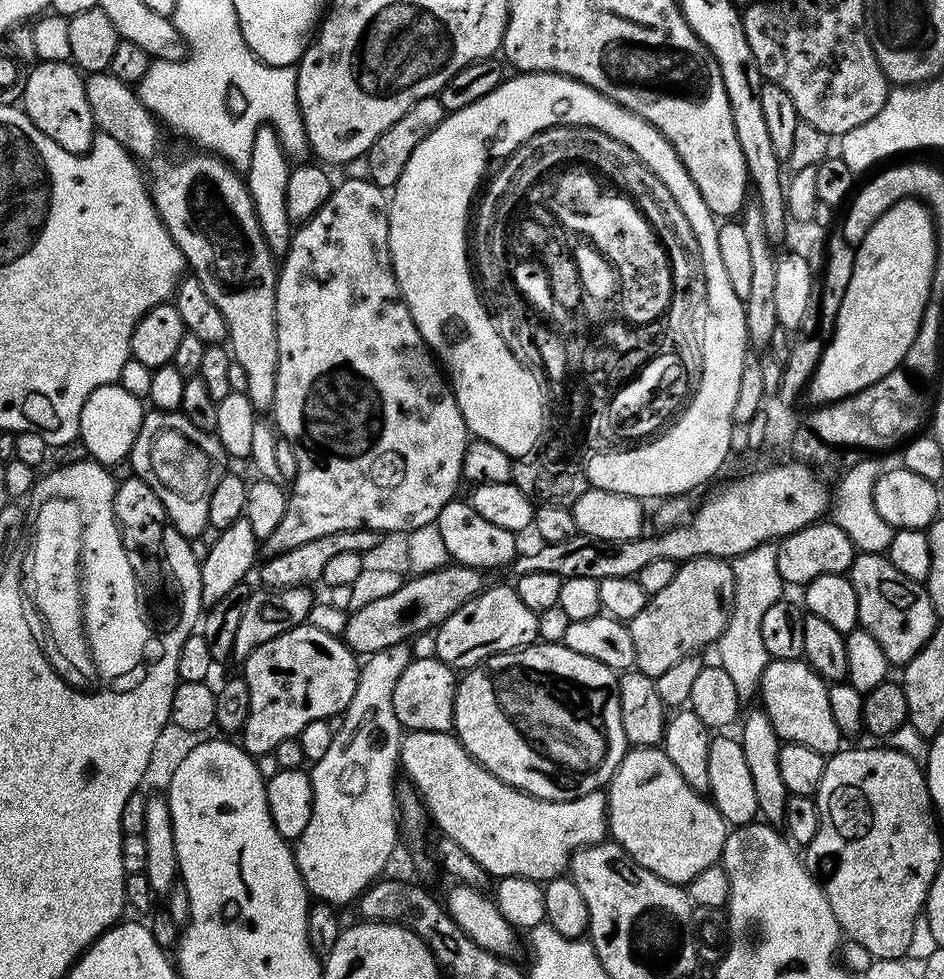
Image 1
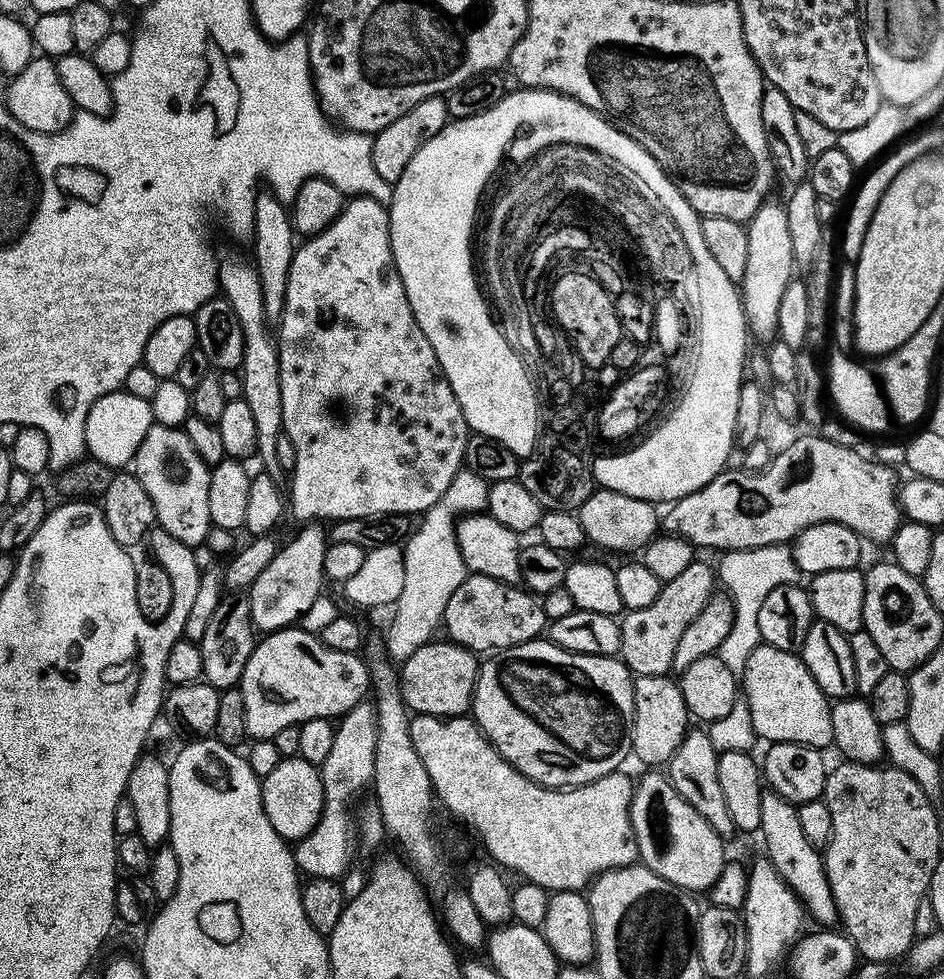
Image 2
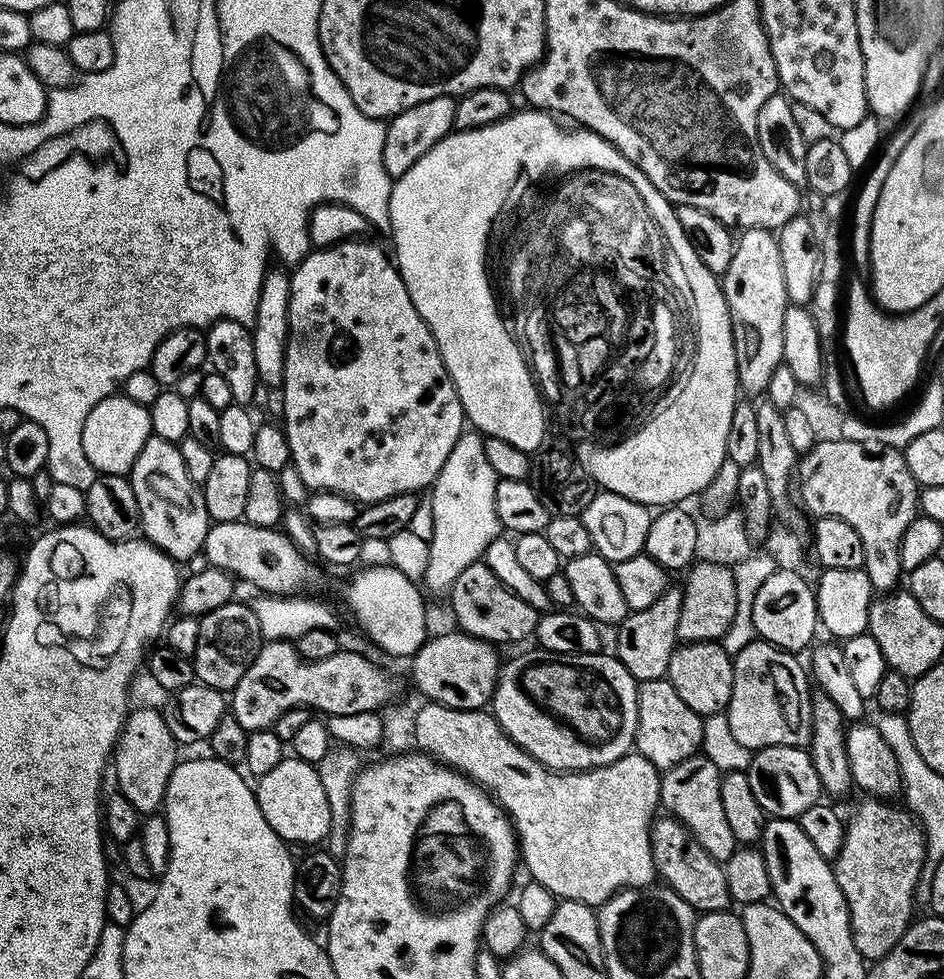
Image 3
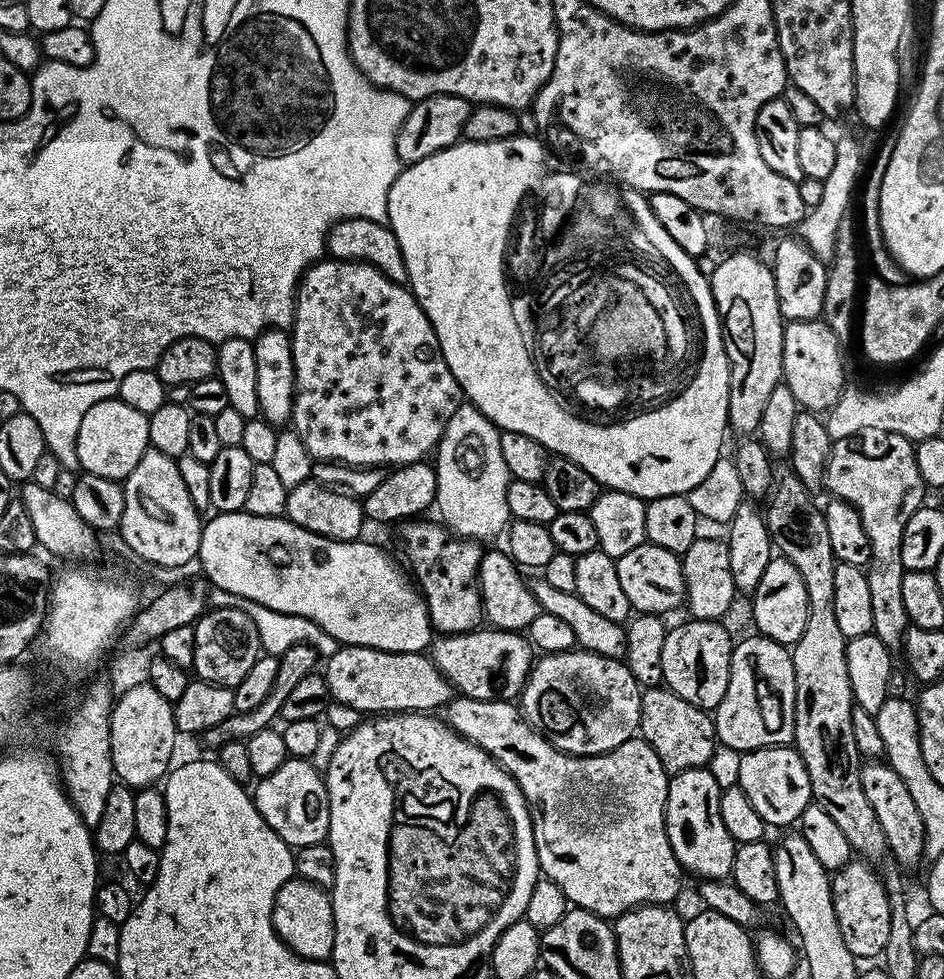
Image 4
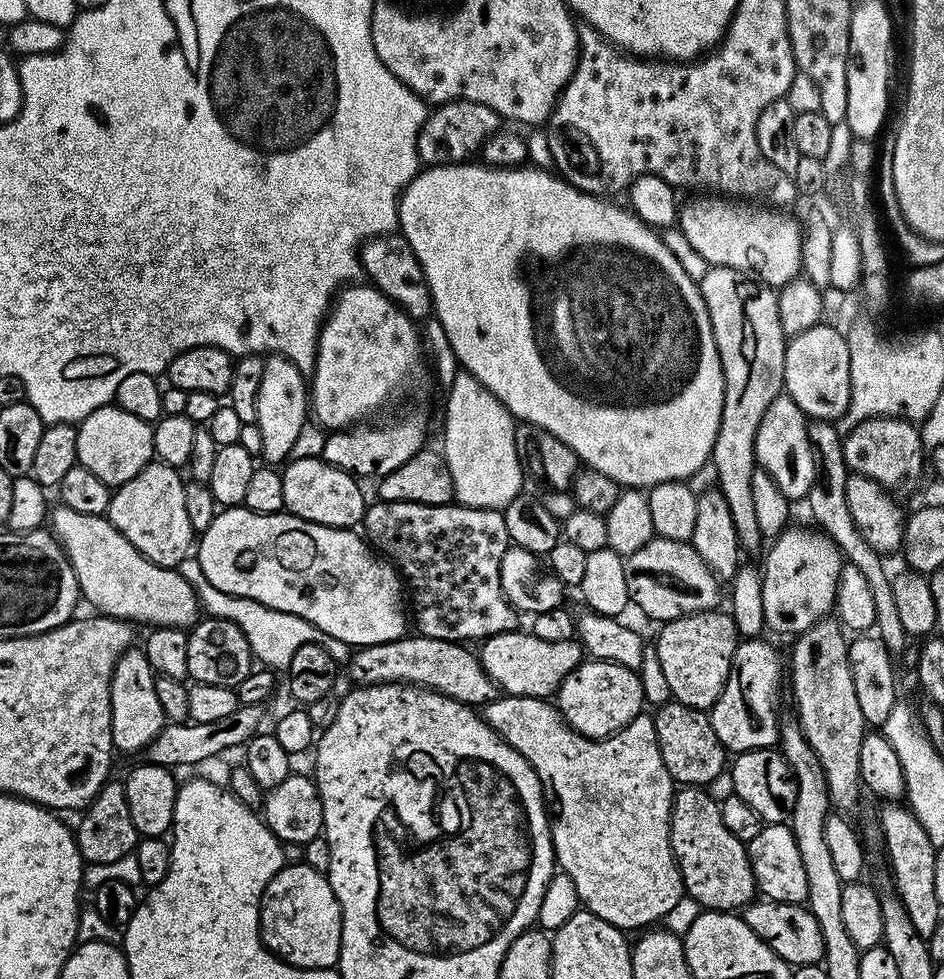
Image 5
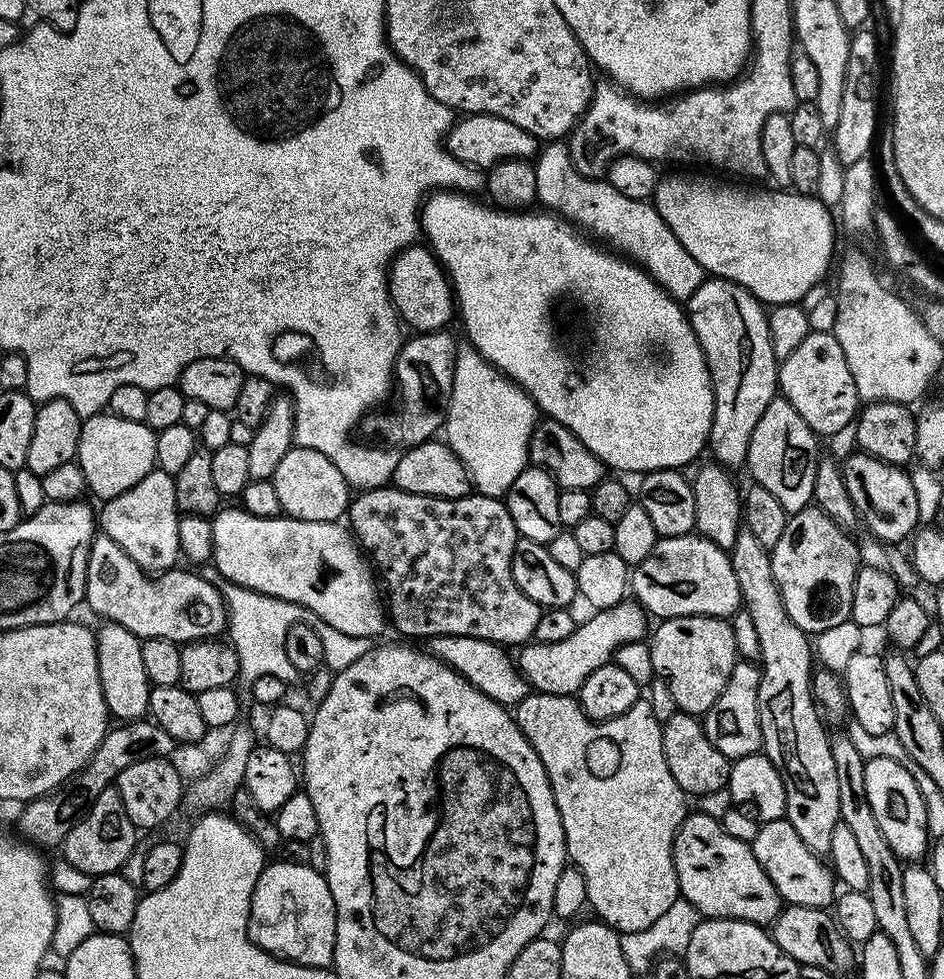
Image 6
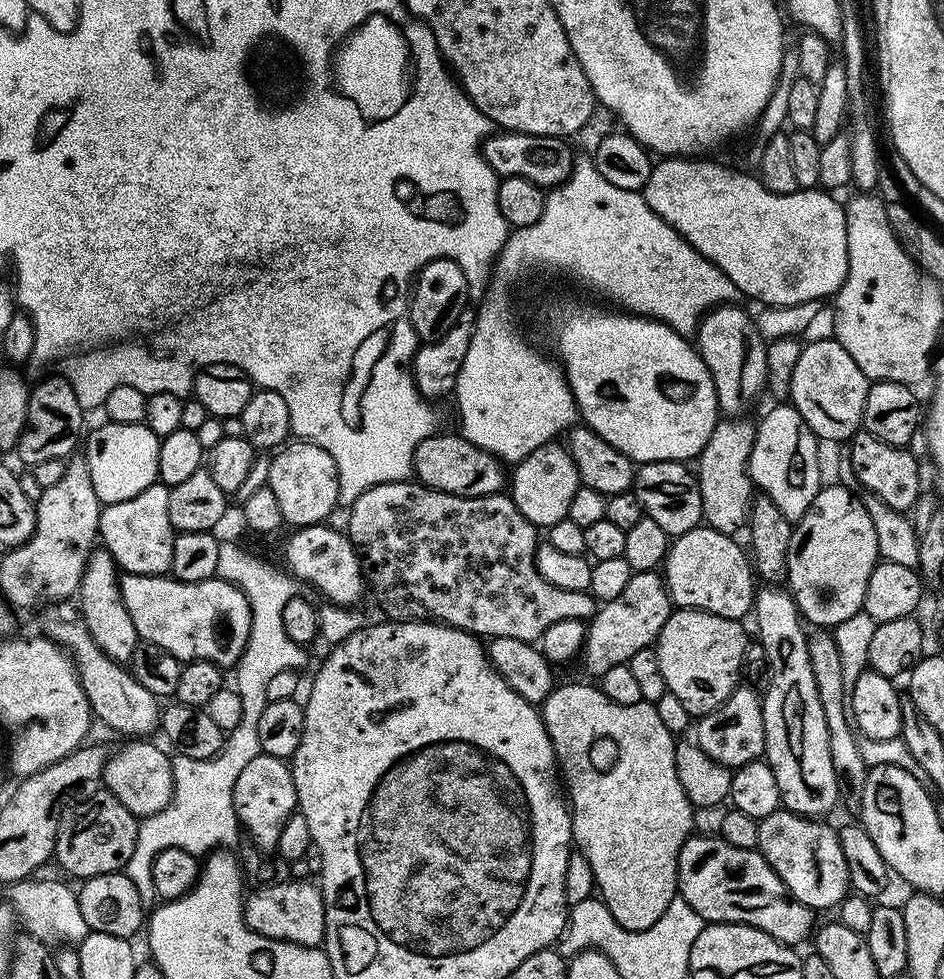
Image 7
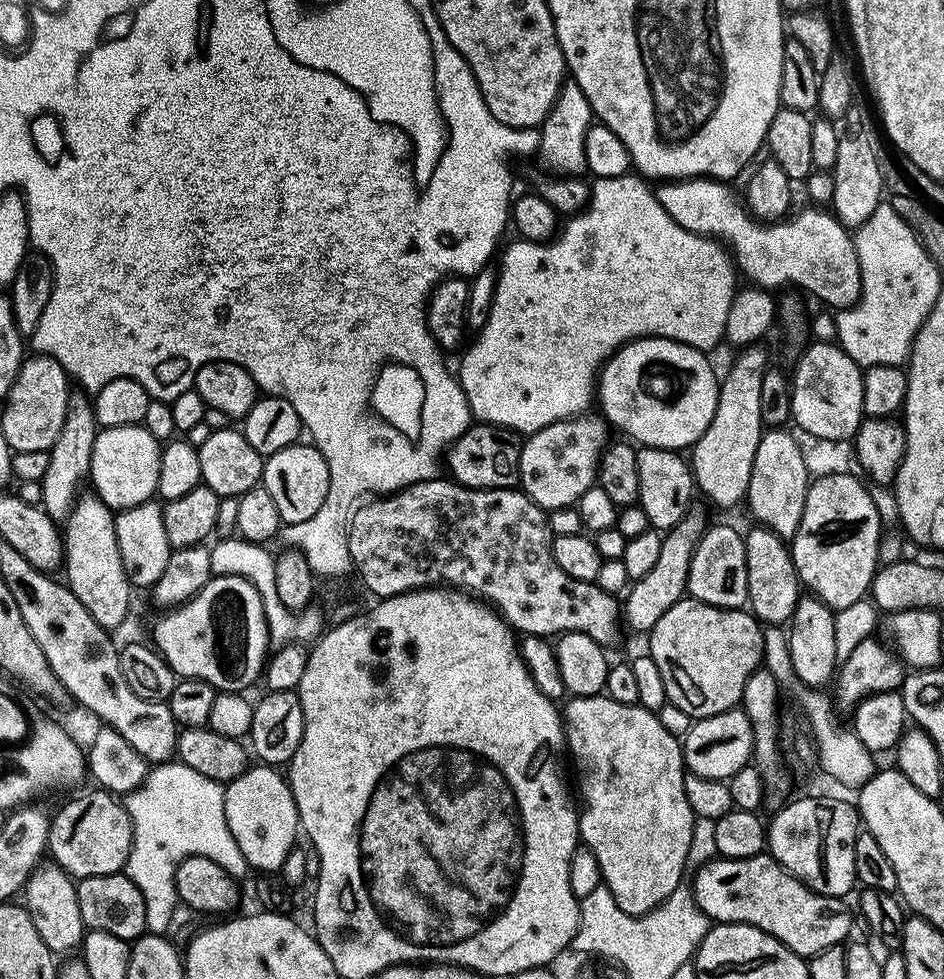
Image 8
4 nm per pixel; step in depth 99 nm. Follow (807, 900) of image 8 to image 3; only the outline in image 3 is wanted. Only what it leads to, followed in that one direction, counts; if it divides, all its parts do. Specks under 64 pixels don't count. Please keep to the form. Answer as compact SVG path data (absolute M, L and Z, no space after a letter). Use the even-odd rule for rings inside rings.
M703 754L686 756L677 759L675 766L661 775L660 804L668 807L677 816L673 817L700 841L704 851L715 853L716 848L723 846L725 837L722 834L727 833L728 830L726 814L722 814L722 794L720 793L722 771Z

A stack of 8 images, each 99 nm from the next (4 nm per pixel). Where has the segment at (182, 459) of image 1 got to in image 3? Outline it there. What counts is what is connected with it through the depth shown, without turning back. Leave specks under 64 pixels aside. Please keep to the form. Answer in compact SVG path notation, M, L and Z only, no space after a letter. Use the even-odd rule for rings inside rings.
M155 435L148 437L146 446L138 454L130 473L134 498L138 498L139 527L149 532L157 545L177 554L184 548L184 556L192 560L201 555L210 527L204 489L190 478L182 454L175 443Z

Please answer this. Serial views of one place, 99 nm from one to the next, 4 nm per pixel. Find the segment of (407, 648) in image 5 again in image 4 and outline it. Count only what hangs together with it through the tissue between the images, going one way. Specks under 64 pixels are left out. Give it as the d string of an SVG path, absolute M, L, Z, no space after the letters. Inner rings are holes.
M341 646L334 657L336 663L336 688L334 684L334 700L364 714L399 714L401 712L435 713L447 707L455 697L455 689L441 673L431 655L424 652L383 652L377 648L357 648Z

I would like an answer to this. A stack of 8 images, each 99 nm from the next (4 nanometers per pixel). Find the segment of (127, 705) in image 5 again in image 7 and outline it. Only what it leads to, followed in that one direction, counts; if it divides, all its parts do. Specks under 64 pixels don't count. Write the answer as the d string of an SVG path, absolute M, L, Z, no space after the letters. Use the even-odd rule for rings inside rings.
M102 546L97 547L86 562L78 593L79 600L80 612L84 615L82 623L93 636L94 642L112 660L123 666L127 665L138 643L136 627L134 622L130 622L126 602L122 602L120 597L120 576L114 558Z

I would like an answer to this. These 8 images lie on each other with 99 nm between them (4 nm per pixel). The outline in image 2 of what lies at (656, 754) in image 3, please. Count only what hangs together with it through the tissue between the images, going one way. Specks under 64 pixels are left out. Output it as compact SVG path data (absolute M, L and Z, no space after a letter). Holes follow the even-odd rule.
M644 675L633 679L635 690L635 714L633 727L631 753L648 768L665 765L676 752L688 731L690 717L682 698L679 683L669 675Z

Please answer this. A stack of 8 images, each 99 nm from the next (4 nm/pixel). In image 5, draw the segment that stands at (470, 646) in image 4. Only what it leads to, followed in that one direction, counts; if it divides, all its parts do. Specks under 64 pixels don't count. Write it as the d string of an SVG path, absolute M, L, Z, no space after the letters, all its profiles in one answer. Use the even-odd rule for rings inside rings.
M513 630L485 639L478 657L489 679L510 696L549 699L555 695L566 676L576 669L584 658L584 649L577 639L566 642L547 642L531 631Z

